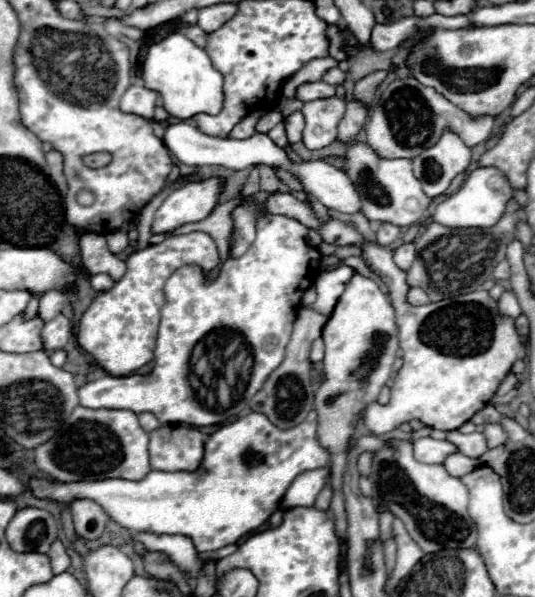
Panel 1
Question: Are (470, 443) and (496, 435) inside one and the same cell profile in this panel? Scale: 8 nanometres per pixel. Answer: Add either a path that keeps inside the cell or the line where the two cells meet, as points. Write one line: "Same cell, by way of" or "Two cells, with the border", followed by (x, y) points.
Two cells, with the border (480, 429), (482, 433), (485, 435), (487, 446), (490, 451)

